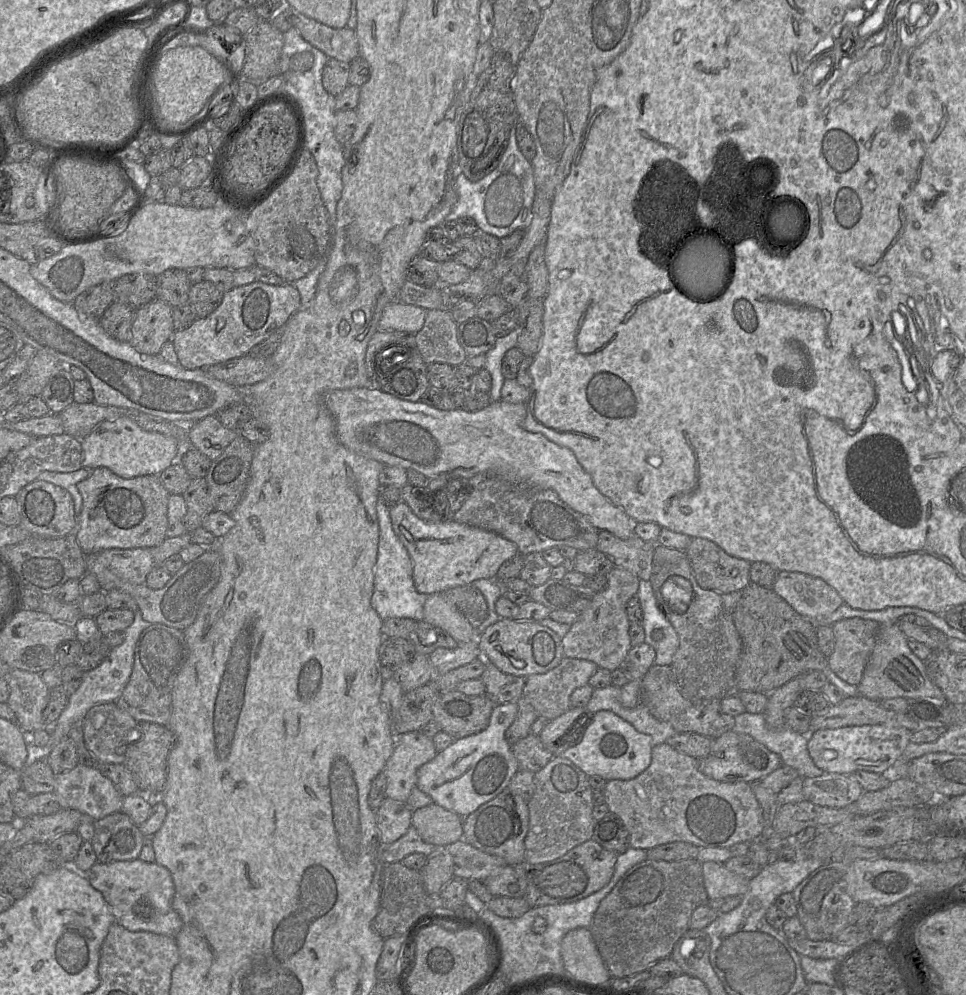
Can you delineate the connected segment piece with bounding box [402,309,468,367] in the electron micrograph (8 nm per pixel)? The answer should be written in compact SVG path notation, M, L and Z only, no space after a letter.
M428 310L422 329L402 341L416 349L426 364L444 363L457 367L468 359L458 341L457 327L449 311Z

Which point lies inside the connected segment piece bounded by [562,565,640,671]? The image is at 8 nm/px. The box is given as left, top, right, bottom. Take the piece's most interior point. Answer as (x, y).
(600, 634)

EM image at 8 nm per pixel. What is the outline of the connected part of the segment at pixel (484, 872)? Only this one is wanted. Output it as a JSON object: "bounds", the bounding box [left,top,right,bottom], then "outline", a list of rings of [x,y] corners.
{"bounds":[445,838,507,881],"outline":[[[463,838],[445,849],[453,858],[454,875],[466,880],[484,881],[494,870],[507,865],[502,858],[477,849]]]}

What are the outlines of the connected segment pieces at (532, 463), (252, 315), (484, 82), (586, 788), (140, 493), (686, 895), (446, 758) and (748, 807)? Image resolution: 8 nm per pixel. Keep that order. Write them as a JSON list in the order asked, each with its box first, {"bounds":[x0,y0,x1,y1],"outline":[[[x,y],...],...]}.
[{"bounds":[325,388,635,539],"outline":[[[352,388],[327,393],[325,404],[335,420],[339,442],[363,457],[384,465],[413,469],[429,479],[438,475],[470,479],[481,474],[501,478],[515,485],[550,489],[598,530],[605,530],[621,539],[635,535],[631,518],[597,489],[591,476],[583,469],[571,450],[557,445],[540,433],[532,433],[522,427],[527,412],[526,403],[497,401],[474,412],[461,408],[446,411],[420,401],[399,399],[379,388]]]},{"bounds":[171,280,300,369],"outline":[[[256,280],[250,284],[233,287],[223,294],[221,304],[210,315],[197,318],[188,328],[173,333],[171,341],[178,357],[178,364],[185,369],[205,369],[249,354],[254,346],[266,339],[274,330],[284,326],[300,308],[300,293],[292,283],[271,285]]]},{"bounds":[457,52,518,181],"outline":[[[495,52],[489,66],[479,75],[469,101],[461,114],[457,130],[458,165],[471,181],[478,181],[491,173],[499,164],[509,135],[518,120],[511,80],[516,65],[506,53]]]},{"bounds":[525,756,595,864],"outline":[[[553,756],[535,773],[535,790],[527,802],[529,828],[525,837],[525,862],[542,864],[565,855],[572,848],[592,839],[595,801],[588,777],[567,758]]]},{"bounds":[74,467,170,554],"outline":[[[98,467],[90,470],[88,477],[79,482],[77,488],[82,496],[82,510],[74,537],[85,554],[113,548],[153,548],[166,539],[170,493],[163,486],[159,476],[145,475],[125,479],[108,468]]]},{"bounds":[588,859,708,978],"outline":[[[646,859],[630,868],[600,902],[588,929],[612,978],[623,978],[647,970],[658,961],[670,957],[675,943],[689,929],[693,911],[700,905],[708,904],[708,901],[700,861]]]},{"bounds":[417,703,519,817],"outline":[[[517,703],[497,704],[489,724],[483,731],[455,741],[440,751],[417,771],[417,785],[434,803],[461,817],[466,817],[478,807],[505,790],[519,770],[519,764],[505,738],[506,730],[517,716]]]},{"bounds":[603,743,765,850],"outline":[[[665,743],[652,748],[651,763],[645,771],[630,780],[609,780],[603,791],[610,812],[617,815],[628,830],[633,848],[650,850],[676,841],[688,842],[699,848],[729,848],[737,843],[758,840],[765,832],[762,810],[750,783],[726,783],[711,779],[699,770],[698,759]]]}]

